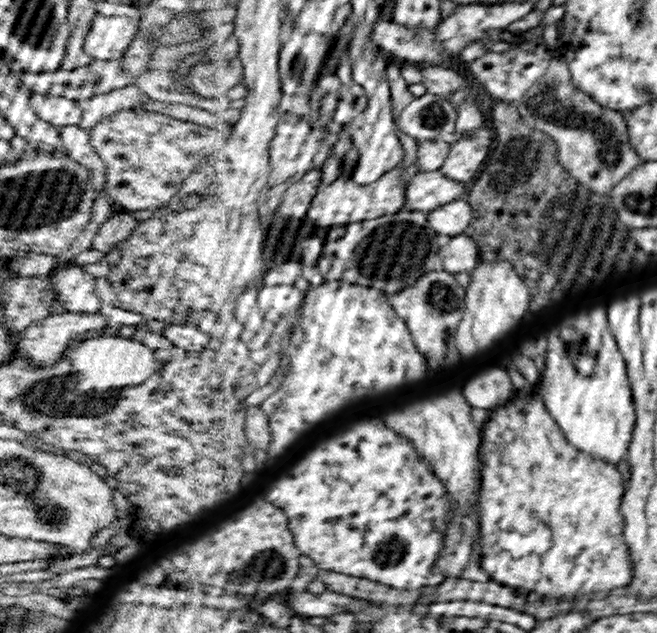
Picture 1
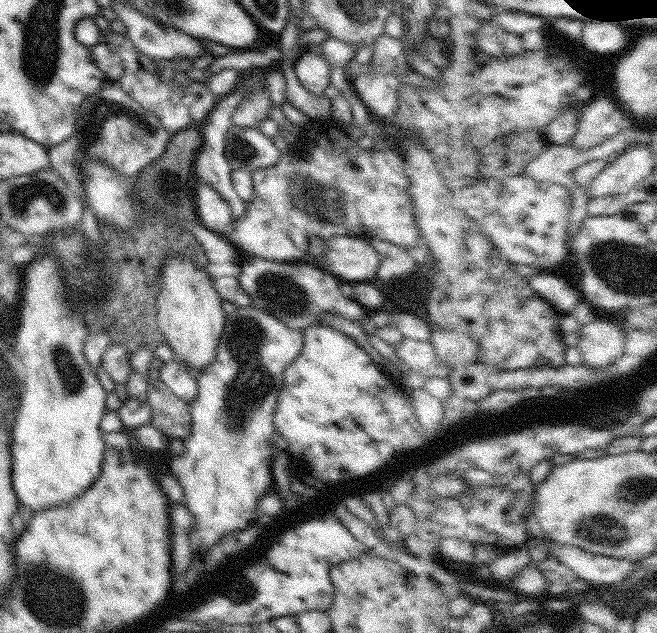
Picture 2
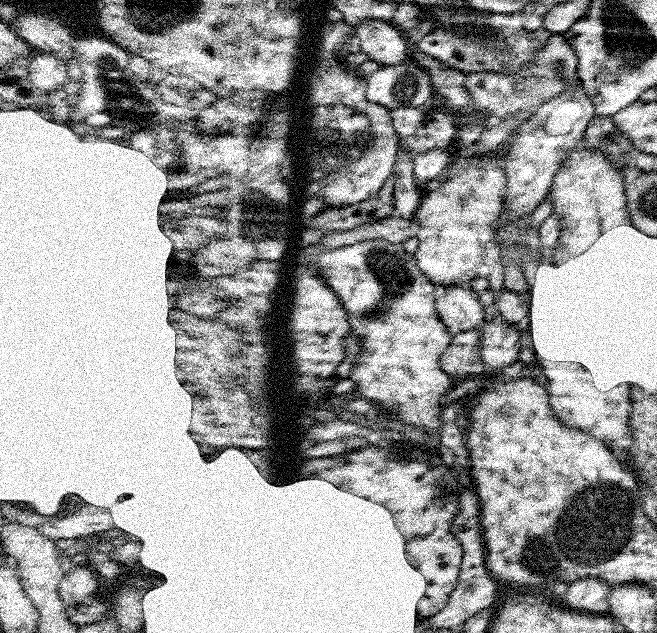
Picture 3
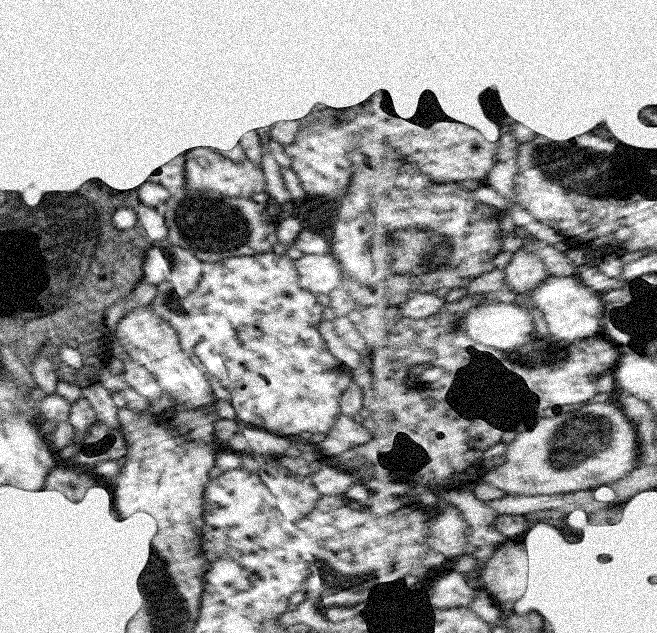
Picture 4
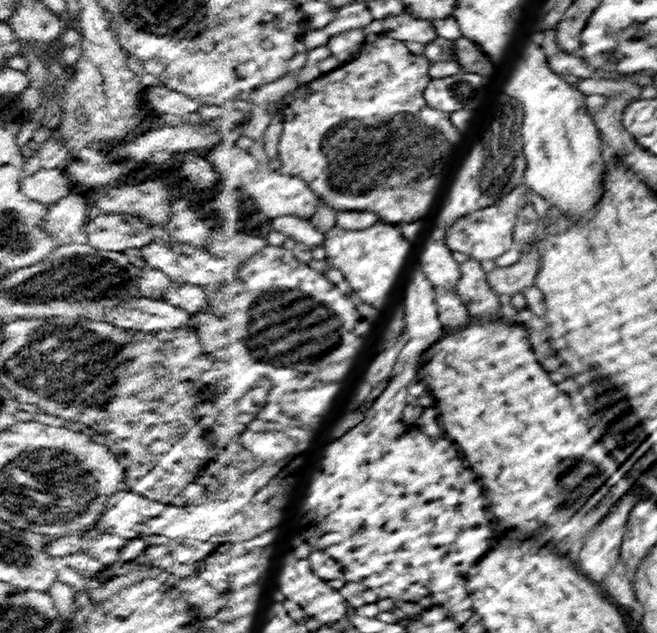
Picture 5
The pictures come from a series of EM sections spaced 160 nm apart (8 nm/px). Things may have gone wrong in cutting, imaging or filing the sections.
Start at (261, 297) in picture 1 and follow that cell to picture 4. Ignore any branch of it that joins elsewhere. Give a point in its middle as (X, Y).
(318, 274)

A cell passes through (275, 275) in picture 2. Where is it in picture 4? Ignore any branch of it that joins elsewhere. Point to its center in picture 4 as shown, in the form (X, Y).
(214, 227)

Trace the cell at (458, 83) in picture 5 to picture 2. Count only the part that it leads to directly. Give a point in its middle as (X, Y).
(249, 150)

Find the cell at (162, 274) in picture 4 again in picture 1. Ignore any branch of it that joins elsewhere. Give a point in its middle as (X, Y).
(460, 254)

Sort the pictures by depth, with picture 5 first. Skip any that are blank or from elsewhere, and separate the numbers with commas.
5, 3, 2, 1, 4

